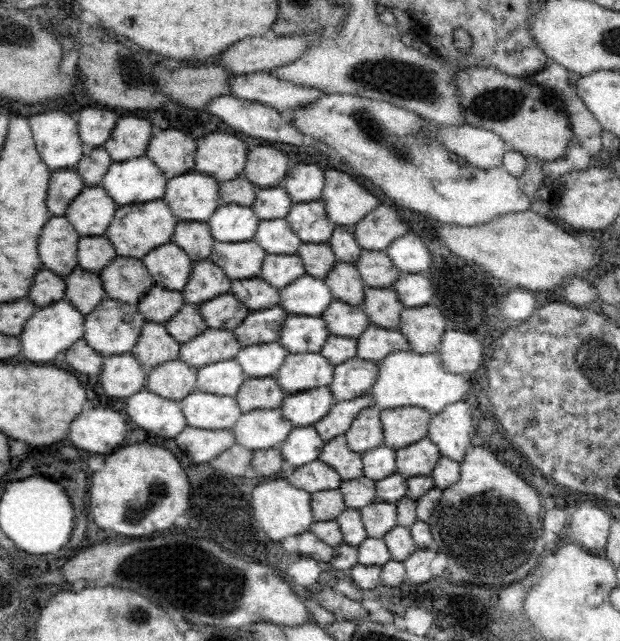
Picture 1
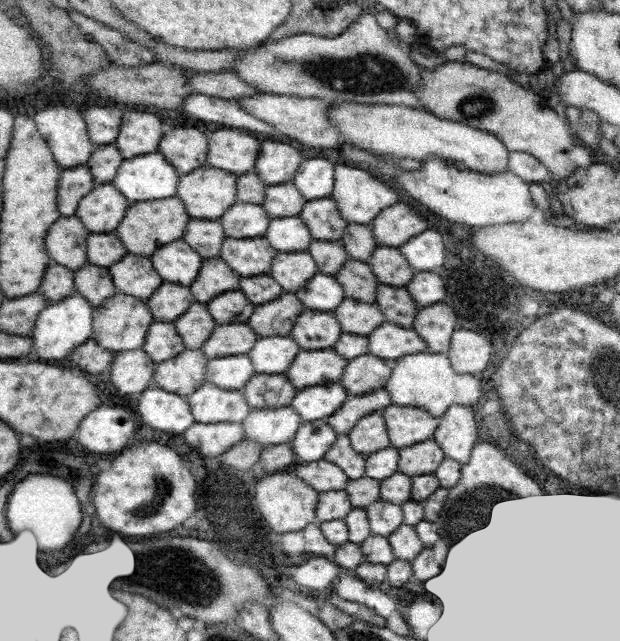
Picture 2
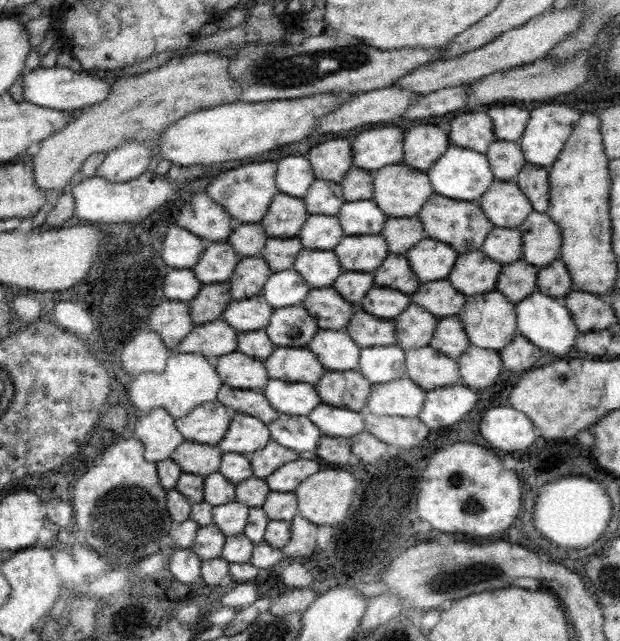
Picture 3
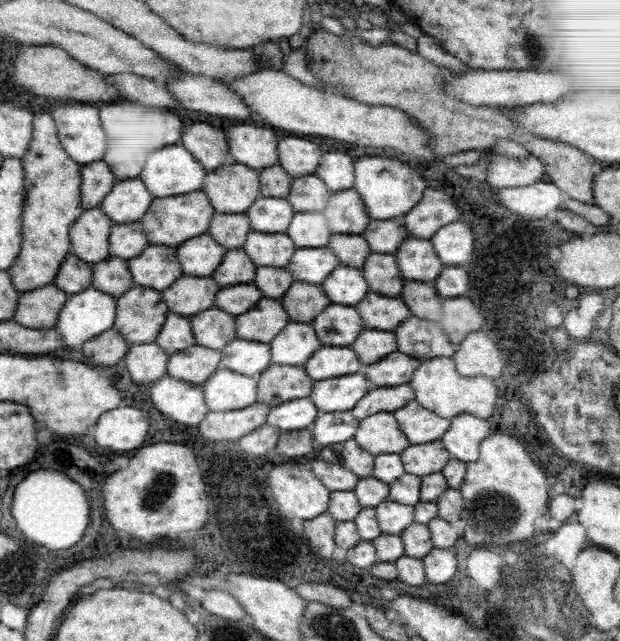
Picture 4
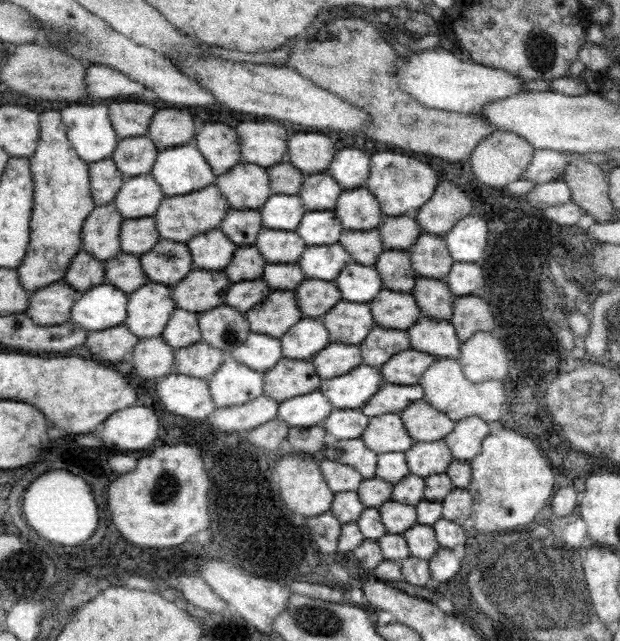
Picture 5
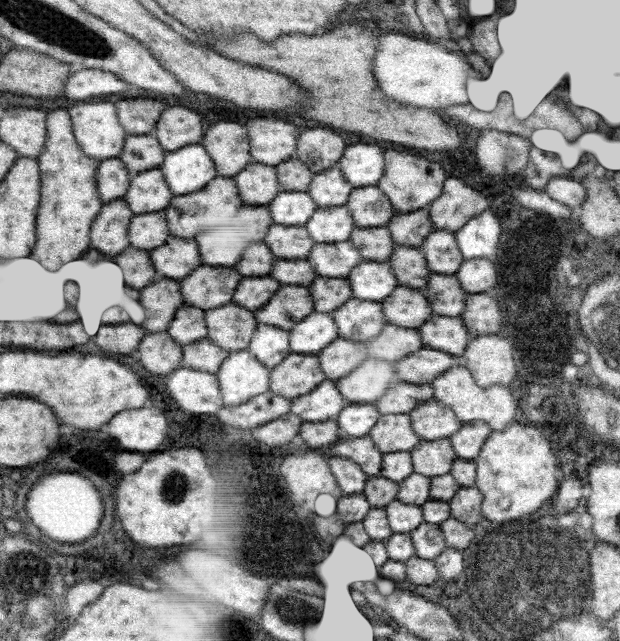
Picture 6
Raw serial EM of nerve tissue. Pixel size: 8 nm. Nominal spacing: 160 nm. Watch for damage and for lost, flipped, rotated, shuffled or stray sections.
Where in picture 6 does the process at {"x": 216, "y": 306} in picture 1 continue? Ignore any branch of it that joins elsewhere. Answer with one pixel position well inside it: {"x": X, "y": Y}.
{"x": 253, "y": 293}

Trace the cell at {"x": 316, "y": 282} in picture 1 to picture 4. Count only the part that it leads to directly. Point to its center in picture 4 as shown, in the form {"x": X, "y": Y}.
{"x": 347, "y": 286}

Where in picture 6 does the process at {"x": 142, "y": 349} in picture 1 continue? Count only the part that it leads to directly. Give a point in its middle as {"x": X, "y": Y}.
{"x": 190, "y": 325}

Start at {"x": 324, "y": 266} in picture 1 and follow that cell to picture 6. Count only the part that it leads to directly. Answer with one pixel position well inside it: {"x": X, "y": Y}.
{"x": 375, "y": 244}

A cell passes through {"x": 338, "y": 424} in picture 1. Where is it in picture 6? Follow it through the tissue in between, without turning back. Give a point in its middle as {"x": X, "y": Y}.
{"x": 401, "y": 398}

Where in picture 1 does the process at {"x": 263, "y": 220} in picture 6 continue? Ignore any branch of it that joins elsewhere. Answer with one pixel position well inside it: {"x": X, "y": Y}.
{"x": 198, "y": 239}

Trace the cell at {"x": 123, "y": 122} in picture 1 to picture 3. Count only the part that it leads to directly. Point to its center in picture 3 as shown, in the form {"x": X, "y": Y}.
{"x": 472, "y": 131}

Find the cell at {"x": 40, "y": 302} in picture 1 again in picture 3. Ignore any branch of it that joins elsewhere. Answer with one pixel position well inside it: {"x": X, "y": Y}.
{"x": 552, "y": 281}

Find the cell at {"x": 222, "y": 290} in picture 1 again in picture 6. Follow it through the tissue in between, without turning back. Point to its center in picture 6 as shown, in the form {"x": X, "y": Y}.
{"x": 258, "y": 262}

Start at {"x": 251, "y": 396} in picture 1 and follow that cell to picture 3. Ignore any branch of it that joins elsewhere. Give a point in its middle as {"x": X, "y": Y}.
{"x": 347, "y": 389}

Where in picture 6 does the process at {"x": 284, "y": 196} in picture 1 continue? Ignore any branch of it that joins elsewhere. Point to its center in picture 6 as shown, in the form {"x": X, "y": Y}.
{"x": 328, "y": 189}

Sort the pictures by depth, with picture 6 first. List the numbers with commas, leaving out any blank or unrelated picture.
6, 5, 4, 3, 2, 1

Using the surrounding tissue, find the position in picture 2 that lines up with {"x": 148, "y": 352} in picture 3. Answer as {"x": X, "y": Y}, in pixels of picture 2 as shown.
{"x": 471, "y": 352}

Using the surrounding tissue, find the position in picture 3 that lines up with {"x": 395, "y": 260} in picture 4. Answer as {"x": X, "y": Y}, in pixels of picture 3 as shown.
{"x": 224, "y": 260}

